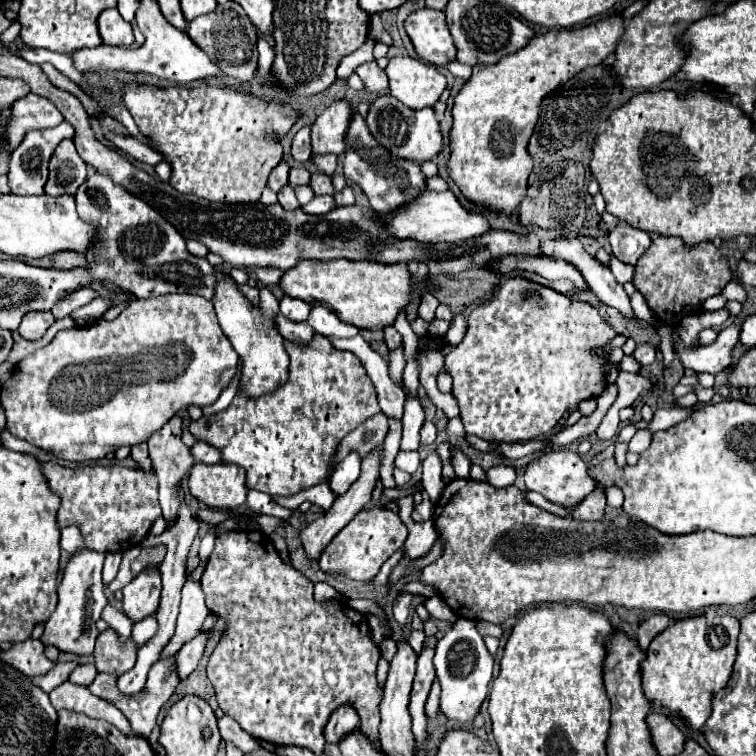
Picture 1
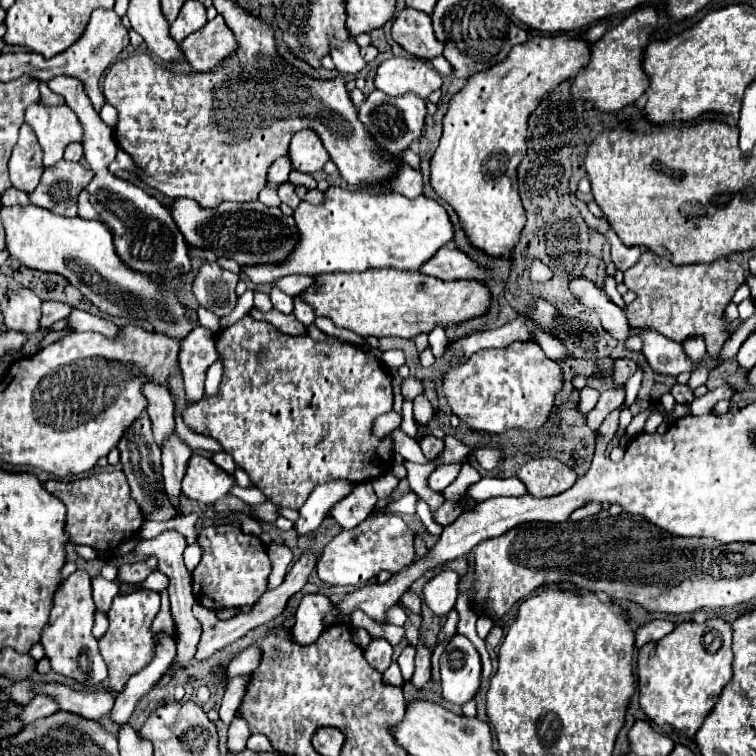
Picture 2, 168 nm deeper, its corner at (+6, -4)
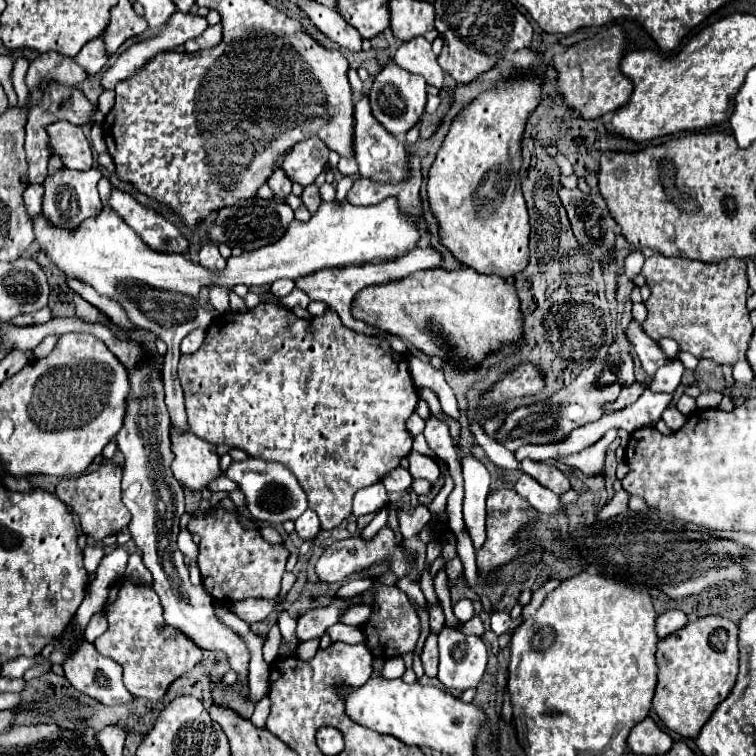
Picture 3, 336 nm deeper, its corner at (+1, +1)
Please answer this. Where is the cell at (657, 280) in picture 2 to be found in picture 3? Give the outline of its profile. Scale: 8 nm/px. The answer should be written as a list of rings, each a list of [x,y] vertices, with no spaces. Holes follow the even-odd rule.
[[[653,253],[645,259],[643,275],[651,287],[651,297],[645,301],[649,315],[641,327],[651,339],[671,337],[683,351],[719,365],[733,365],[745,359],[753,335],[749,309],[745,305],[749,288],[745,261],[733,257],[721,263],[701,263]]]

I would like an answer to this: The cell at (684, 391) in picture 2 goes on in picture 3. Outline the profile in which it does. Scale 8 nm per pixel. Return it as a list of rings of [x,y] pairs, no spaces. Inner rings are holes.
[[[683,395],[679,401],[677,401],[677,405],[675,405],[685,417],[689,417],[695,409],[697,409],[697,405],[695,405],[695,399],[693,397],[689,397],[689,395]]]

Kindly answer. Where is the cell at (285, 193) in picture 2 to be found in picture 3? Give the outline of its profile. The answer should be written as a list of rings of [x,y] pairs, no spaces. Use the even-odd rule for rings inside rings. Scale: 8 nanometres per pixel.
[[[309,185],[305,191],[303,191],[303,195],[301,195],[301,199],[303,199],[303,203],[305,203],[305,207],[311,211],[311,213],[315,213],[317,209],[319,209],[319,205],[321,205],[321,197],[319,197],[319,187],[317,185]]]

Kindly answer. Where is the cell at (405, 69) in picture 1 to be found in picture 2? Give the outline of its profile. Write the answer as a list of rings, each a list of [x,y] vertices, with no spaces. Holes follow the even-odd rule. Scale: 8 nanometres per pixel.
[[[392,56],[390,60],[384,60],[378,66],[374,84],[378,90],[382,90],[394,98],[412,92],[426,100],[432,92],[440,90],[442,78],[424,60]]]

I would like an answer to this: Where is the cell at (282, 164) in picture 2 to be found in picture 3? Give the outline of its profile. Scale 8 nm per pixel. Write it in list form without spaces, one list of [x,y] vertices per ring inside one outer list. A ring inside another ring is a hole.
[[[277,169],[277,171],[269,177],[267,183],[269,183],[275,199],[279,199],[281,203],[285,203],[285,197],[291,193],[291,181],[287,181],[287,177],[283,177],[281,169]]]

